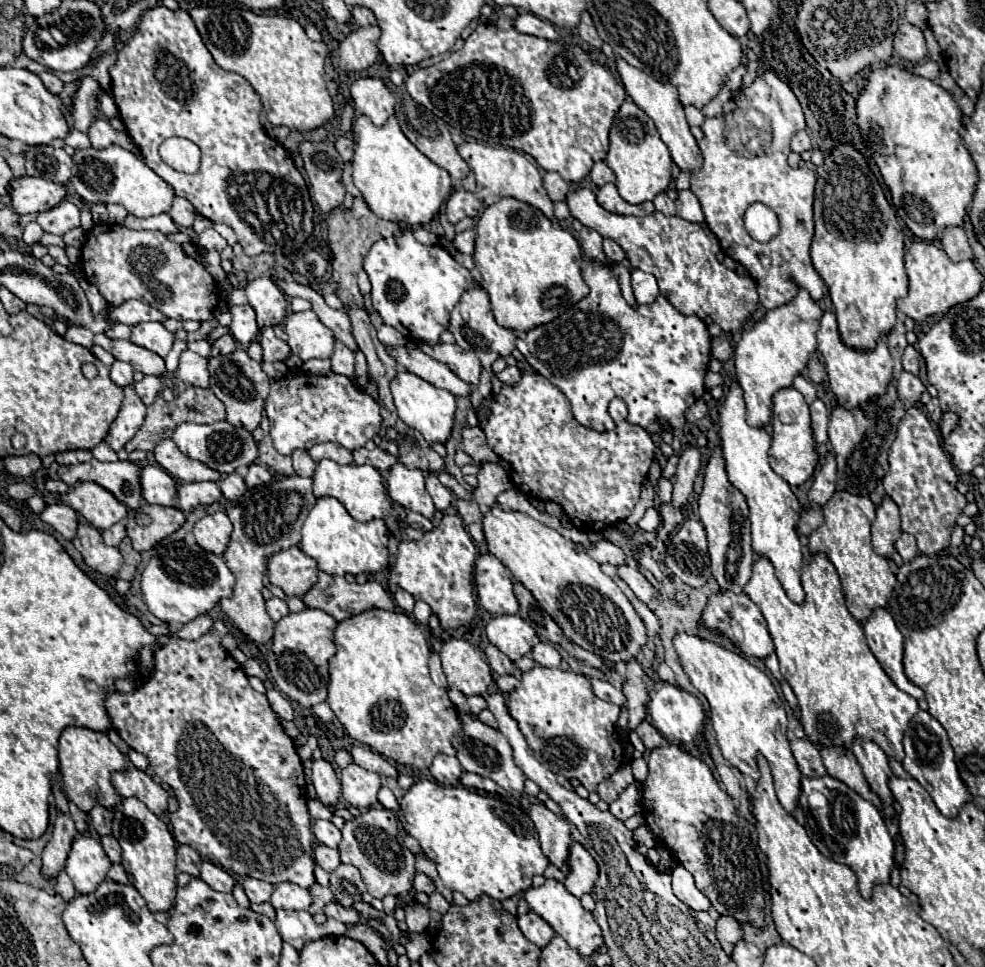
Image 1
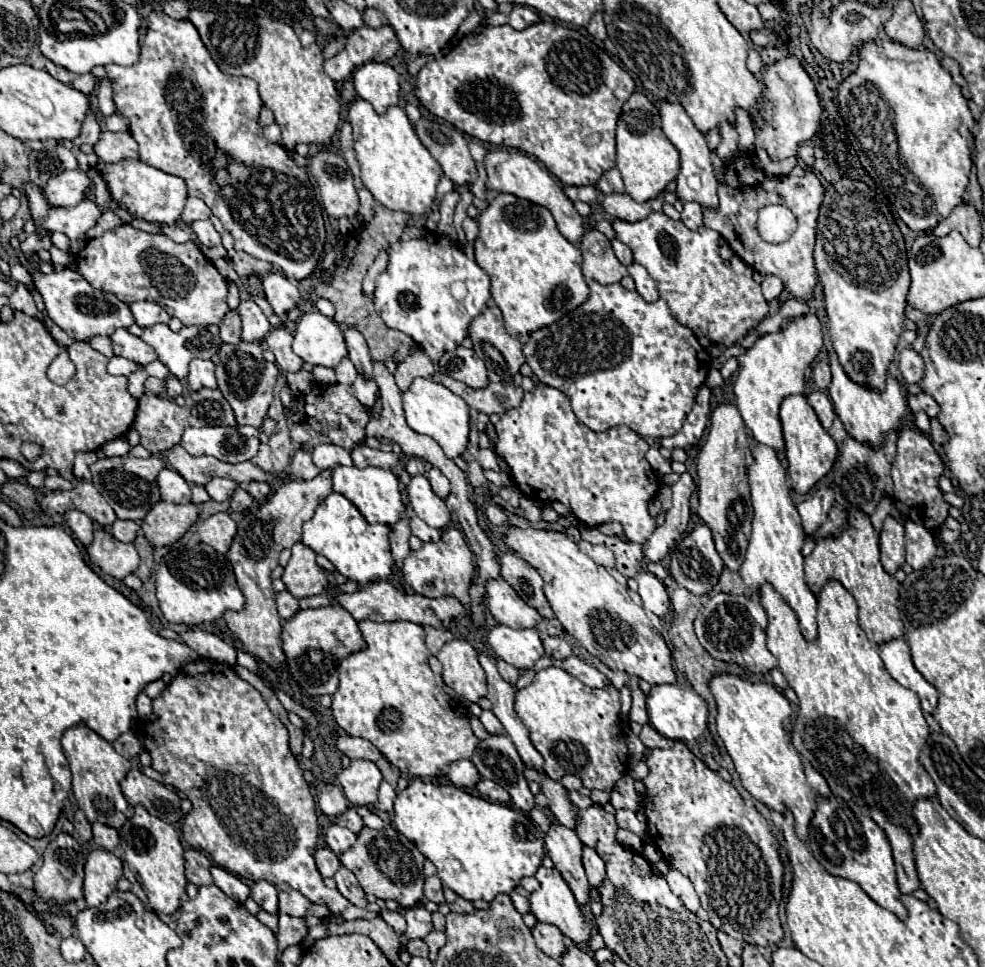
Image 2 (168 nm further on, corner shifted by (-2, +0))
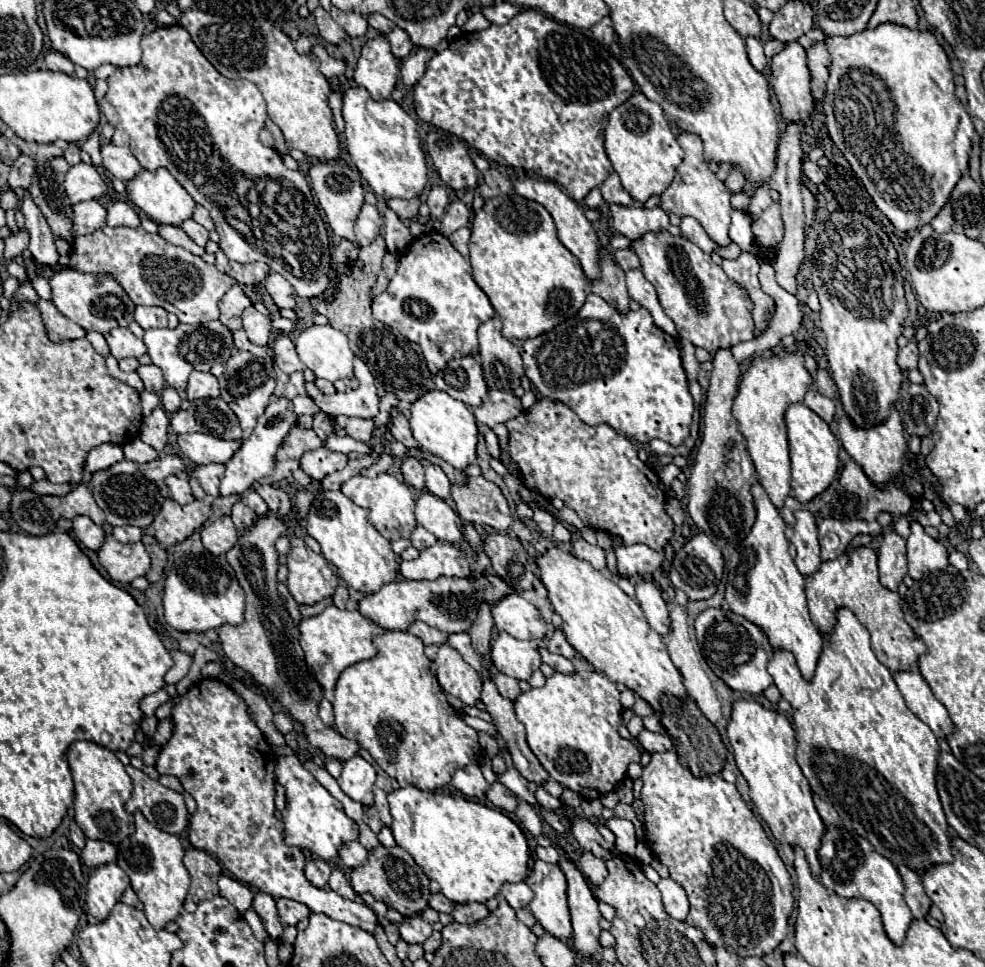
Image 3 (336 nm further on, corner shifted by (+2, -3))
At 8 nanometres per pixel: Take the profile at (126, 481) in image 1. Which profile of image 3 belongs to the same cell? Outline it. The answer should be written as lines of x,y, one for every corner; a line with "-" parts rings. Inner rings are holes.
168,455
154,459
150,463
134,463
130,459
124,459
108,469
92,473
92,493
100,509
106,513
106,521
110,525
136,525
136,527
148,527
156,513
160,511
162,503
168,499
168,489
164,479
168,475
178,475
186,469
186,463
182,457

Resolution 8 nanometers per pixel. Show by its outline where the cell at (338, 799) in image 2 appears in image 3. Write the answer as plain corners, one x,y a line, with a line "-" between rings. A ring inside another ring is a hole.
280,755
276,763
276,779
286,790
286,809
284,809
284,831
286,843
300,849
308,849
314,855
330,861
338,855
338,847
344,841
358,839
358,825
344,815
338,799
334,799
312,773
301,765
296,755

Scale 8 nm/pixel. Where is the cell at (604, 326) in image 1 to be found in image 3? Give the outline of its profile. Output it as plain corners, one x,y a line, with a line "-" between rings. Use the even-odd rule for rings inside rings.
588,293
576,317
560,323
548,333
526,339
520,355
524,359
524,373
534,383
536,391
552,401
566,403
586,425
606,423
638,443
648,443
658,437
672,445
682,445
688,437
694,403
688,391
678,339
656,327
650,311
644,307
622,313
600,295

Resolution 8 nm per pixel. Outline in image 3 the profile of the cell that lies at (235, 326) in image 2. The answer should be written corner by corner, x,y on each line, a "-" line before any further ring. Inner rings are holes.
234,283
226,295
220,299
218,307
220,307
220,321
224,327
228,327
230,331
238,331
242,327
240,315
246,307
250,307
250,299
244,295
244,291

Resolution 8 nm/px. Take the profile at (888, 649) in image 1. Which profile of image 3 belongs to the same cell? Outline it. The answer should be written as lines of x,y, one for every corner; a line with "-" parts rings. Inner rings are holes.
914,669
894,671
892,677
894,677
900,693
906,699
908,709
920,721
924,721
936,737
946,737
954,731
954,725
948,717
946,707
934,697
932,689
928,687
928,683
924,681
924,677
918,671
914,671

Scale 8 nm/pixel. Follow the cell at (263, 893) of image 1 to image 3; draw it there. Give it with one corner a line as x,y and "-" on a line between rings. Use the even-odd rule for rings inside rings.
256,893
254,895
254,903
252,903
254,911
260,915
264,929
268,931
268,935
272,939
280,939
282,937
282,923
278,921
278,911
276,911
276,901
268,895
268,893

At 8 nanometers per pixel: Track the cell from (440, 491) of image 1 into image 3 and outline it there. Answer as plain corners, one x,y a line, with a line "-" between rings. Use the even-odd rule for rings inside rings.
428,465
426,467
426,489
440,497
440,499
448,499
450,497
450,481
444,475
444,471
438,465

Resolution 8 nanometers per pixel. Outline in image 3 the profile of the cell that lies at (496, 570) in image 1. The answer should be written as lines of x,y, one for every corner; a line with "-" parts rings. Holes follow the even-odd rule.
516,593
496,601
492,607
492,617
500,631
506,631
516,639
532,641
546,635
546,623
538,609

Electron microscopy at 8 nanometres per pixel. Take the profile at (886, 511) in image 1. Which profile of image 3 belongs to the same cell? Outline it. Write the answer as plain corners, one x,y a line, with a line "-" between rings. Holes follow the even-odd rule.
894,529
882,533
882,543
878,549
878,569
880,583
896,591
902,577
906,575
906,539
900,537

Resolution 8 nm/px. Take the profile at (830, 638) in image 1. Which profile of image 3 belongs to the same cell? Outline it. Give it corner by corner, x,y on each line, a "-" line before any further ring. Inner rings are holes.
846,607
836,611
836,625
824,639
824,649
810,681
800,675
796,657
780,649
772,653
768,673
794,709
796,761
812,791
832,803
840,813
844,827
868,839
870,845
894,865
906,865
922,873
934,863
950,863
950,827
936,791
936,759
940,753
936,735
906,707
892,673
876,659
870,647
870,633
860,625
856,615

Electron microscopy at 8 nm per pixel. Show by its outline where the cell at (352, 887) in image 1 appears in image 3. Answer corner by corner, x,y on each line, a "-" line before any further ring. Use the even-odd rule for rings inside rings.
334,869
334,871
332,871
332,875
330,875
330,883
328,883
328,885
330,885
332,891
336,891
338,895
342,895
344,899
350,899
350,901
356,899
356,893
354,893
350,881
346,879
346,875
344,875
340,869

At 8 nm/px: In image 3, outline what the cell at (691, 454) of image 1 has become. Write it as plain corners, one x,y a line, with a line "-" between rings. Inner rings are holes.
642,543
630,547
622,545
618,547
618,573
622,577
630,577
634,573
650,575
662,565
662,559
664,559
662,549
652,549

